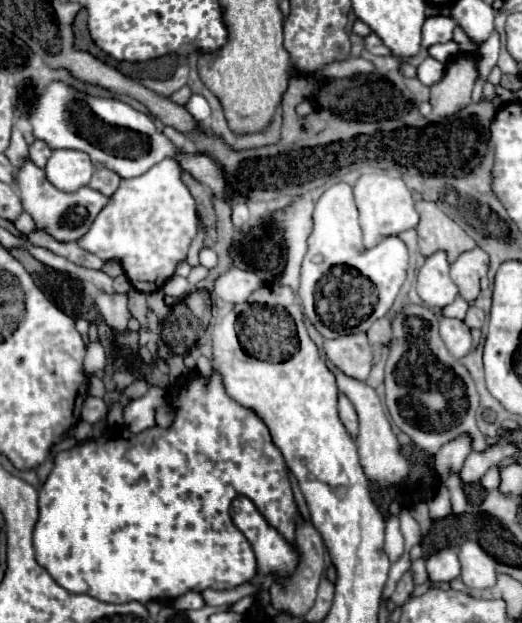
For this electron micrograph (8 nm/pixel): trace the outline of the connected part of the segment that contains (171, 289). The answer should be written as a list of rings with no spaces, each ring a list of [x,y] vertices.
[[[173,276],[163,288],[161,288],[167,296],[173,296],[173,298],[183,298],[183,296],[187,296],[189,292],[191,292],[191,286],[187,284],[187,280],[185,278],[181,278],[181,276]]]

